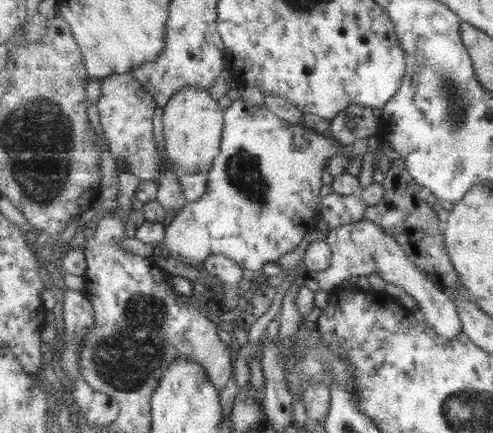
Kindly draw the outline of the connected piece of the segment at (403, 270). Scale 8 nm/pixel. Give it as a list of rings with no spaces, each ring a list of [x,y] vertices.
[[[364,219],[363,221],[347,224],[328,232],[326,241],[333,250],[331,265],[326,270],[306,271],[298,275],[291,284],[303,284],[314,292],[318,290],[332,291],[342,285],[342,280],[354,280],[358,276],[377,274],[386,283],[395,284],[413,296],[425,315],[425,323],[433,325],[440,336],[447,339],[456,338],[463,332],[463,324],[453,298],[433,283],[428,275],[418,268],[418,265],[401,248],[399,242],[390,236],[379,224]]]

